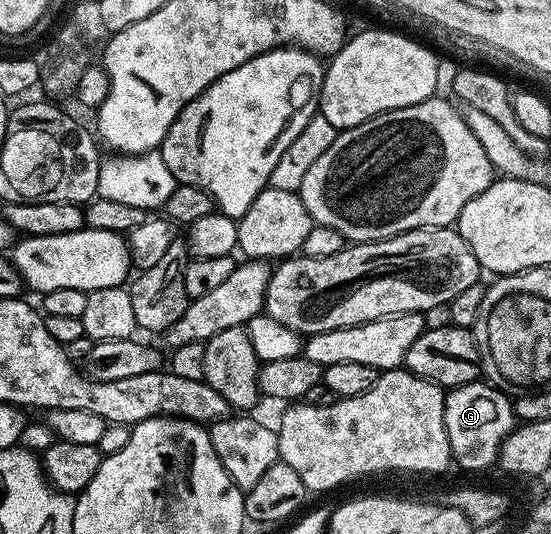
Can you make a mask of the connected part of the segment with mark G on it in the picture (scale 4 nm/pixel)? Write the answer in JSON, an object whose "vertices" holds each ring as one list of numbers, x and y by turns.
{"vertices":[[486,380,453,387,444,404,444,428,448,432,453,461,466,470,486,470,497,463,502,442,514,431,514,402,501,394,497,385]]}

